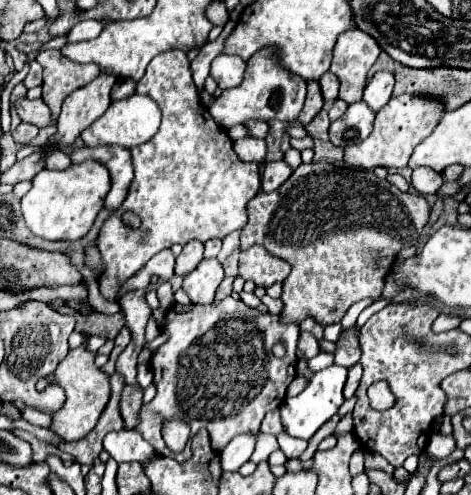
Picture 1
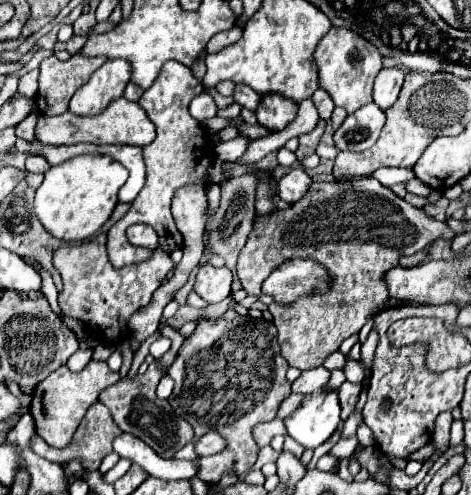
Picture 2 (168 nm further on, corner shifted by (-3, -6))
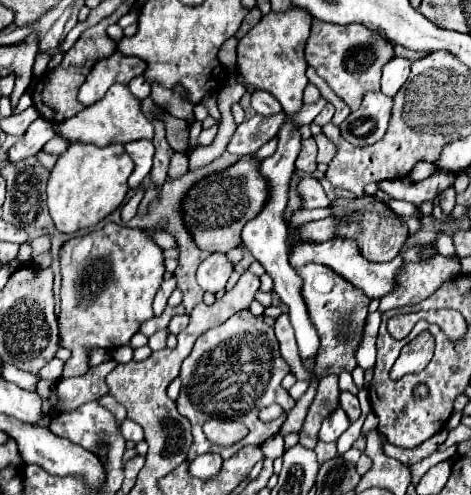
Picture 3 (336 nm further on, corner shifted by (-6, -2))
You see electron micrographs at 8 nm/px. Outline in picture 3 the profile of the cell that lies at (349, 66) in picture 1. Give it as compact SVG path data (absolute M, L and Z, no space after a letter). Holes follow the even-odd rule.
M313 18L311 36L305 46L305 58L307 64L313 66L315 72L329 84L329 88L341 100L345 100L351 110L357 110L367 92L379 90L381 68L393 58L393 44L361 24L337 26Z

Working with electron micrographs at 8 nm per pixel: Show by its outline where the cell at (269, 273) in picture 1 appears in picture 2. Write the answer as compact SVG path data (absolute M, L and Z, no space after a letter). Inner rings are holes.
M294 258L294 260L288 260L284 262L282 266L278 266L262 284L262 294L268 294L272 296L278 304L294 304L300 296L306 296L306 294L316 294L316 292L324 292L328 290L328 284L330 282L330 276L326 272L326 268L322 264L318 264L316 260L308 260L308 258Z

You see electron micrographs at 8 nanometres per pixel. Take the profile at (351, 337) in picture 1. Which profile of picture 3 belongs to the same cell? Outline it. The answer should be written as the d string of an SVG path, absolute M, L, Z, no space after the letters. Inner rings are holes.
M325 376L319 380L315 400L307 412L301 434L307 434L317 440L317 432L319 432L323 418L339 406L339 392L341 392L339 390L339 376Z

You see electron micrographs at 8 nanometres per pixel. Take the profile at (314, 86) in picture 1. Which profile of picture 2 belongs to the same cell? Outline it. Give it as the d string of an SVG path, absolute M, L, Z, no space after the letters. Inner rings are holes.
M320 120L320 124L316 126L314 132L300 136L300 146L298 146L298 150L296 150L298 162L302 162L306 156L312 156L312 154L314 154L316 146L318 146L318 142L320 142L320 136L322 136L322 132L324 132L324 126L326 126L324 120Z

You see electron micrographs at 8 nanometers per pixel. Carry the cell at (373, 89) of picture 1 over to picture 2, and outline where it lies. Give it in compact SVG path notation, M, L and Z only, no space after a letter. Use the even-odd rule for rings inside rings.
M396 66L382 68L374 80L374 102L382 110L390 108L398 98L402 82L404 82L404 72L400 68L396 68Z

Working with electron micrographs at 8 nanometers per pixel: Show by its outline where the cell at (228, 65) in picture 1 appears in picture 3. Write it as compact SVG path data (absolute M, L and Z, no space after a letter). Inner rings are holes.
M255 90L251 94L251 106L253 106L253 110L257 114L265 114L265 116L281 112L281 104L271 94L267 94L263 90Z

